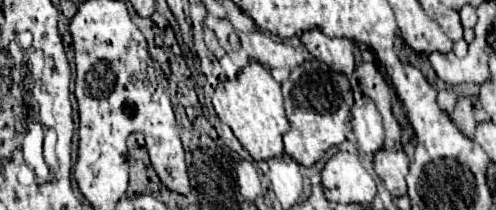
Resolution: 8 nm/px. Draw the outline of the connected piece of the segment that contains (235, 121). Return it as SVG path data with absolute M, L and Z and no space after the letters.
M251 63L237 75L235 81L225 81L217 85L213 95L213 107L217 111L217 117L231 127L239 143L249 151L255 161L269 161L283 155L281 137L289 129L289 123L283 109L281 85L263 65Z

